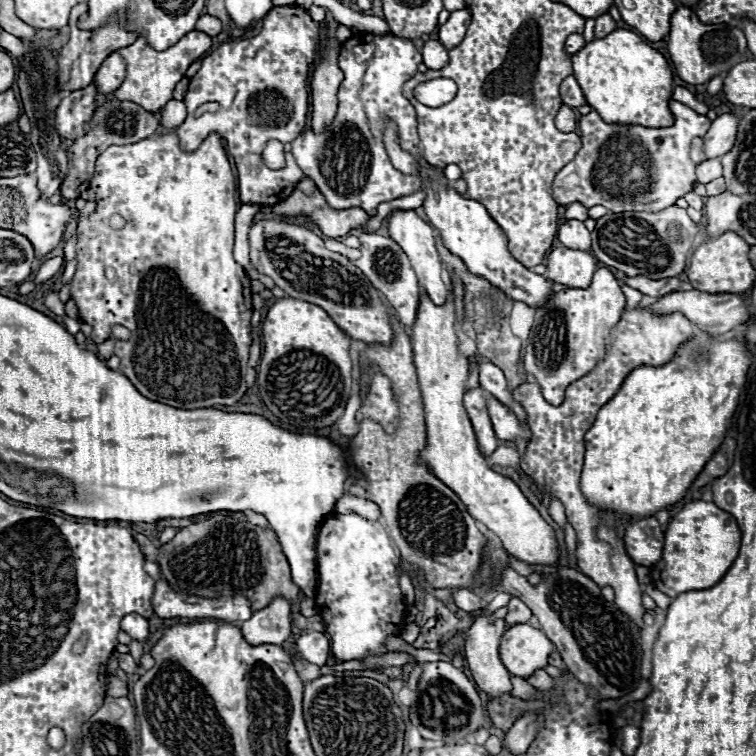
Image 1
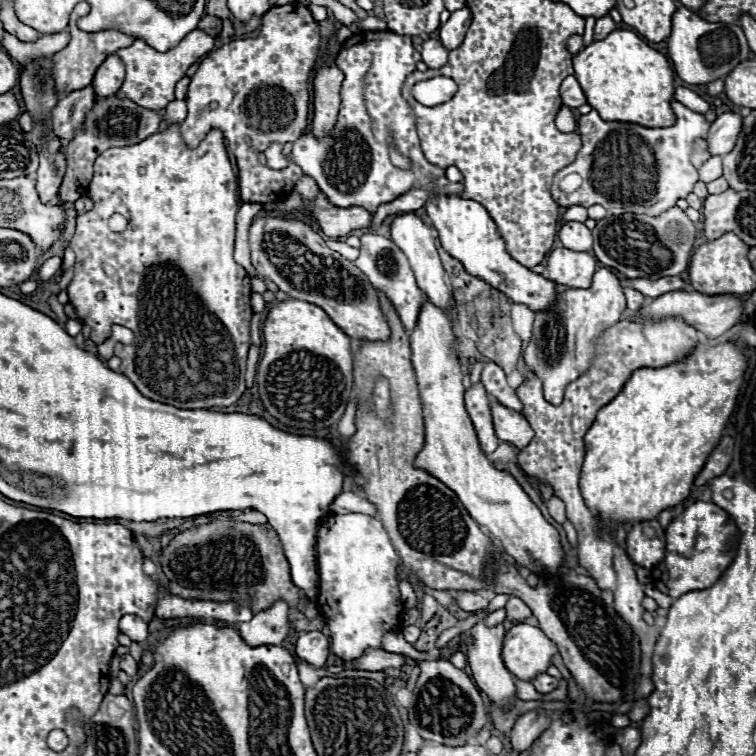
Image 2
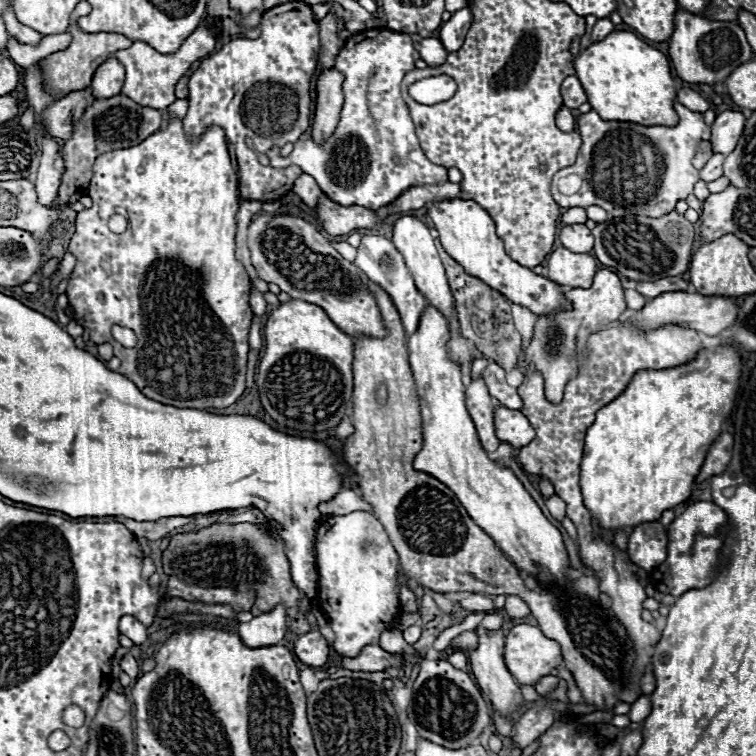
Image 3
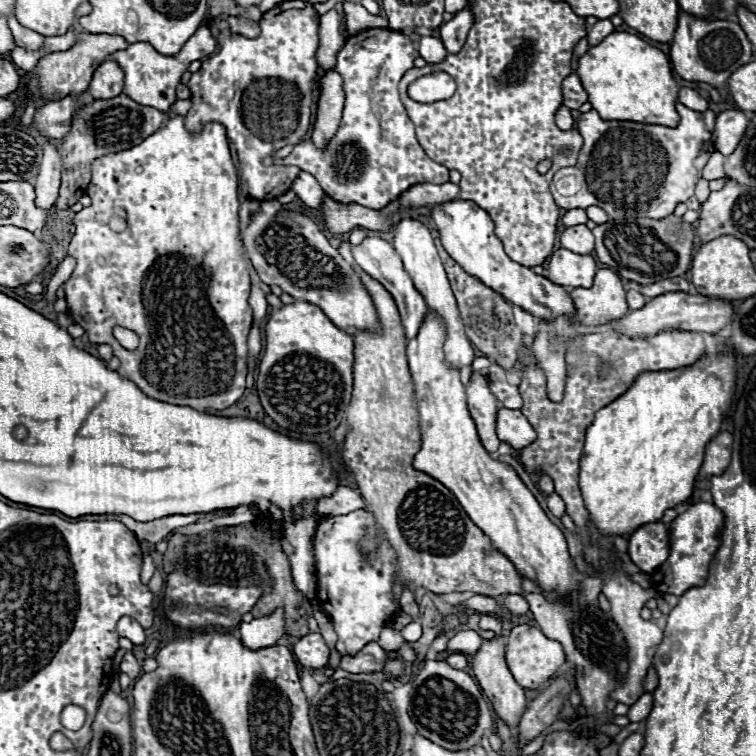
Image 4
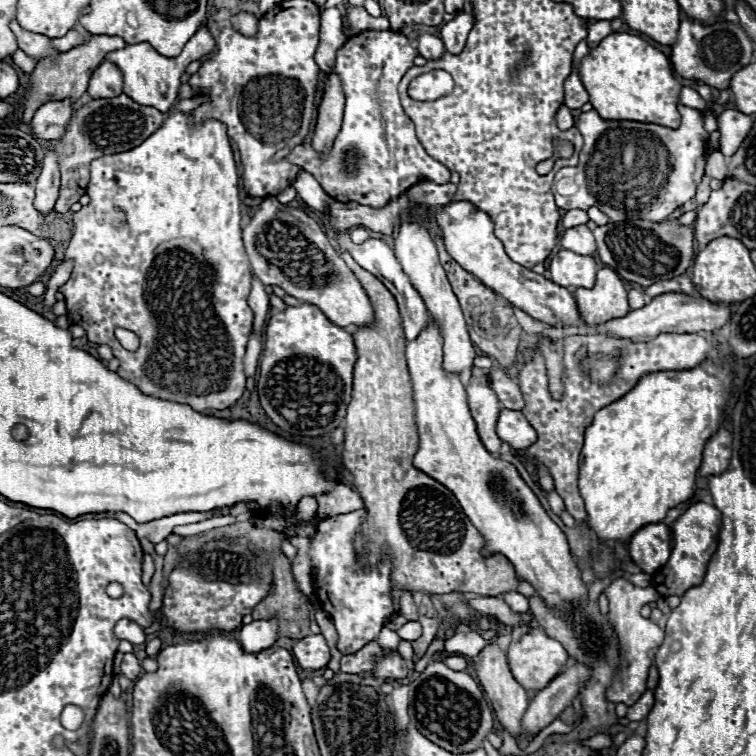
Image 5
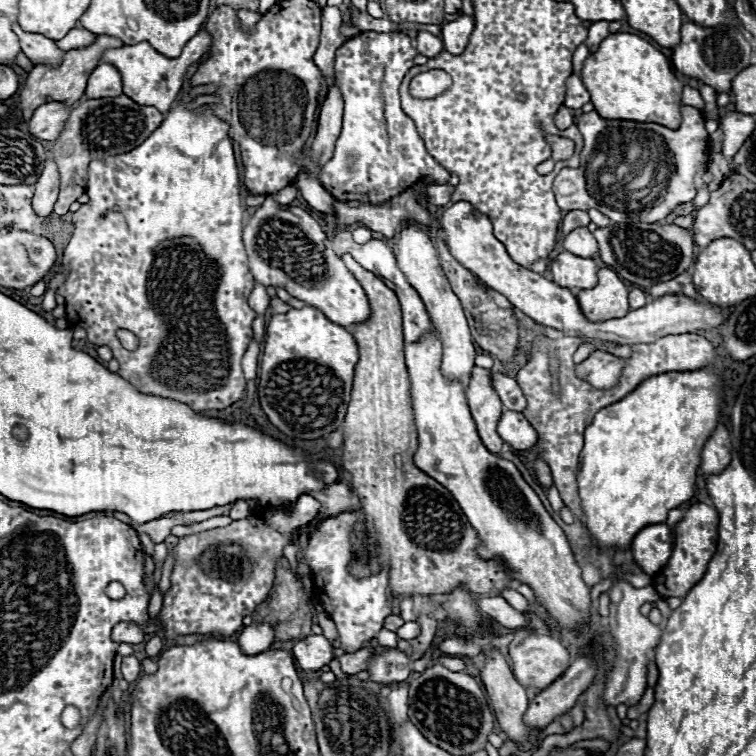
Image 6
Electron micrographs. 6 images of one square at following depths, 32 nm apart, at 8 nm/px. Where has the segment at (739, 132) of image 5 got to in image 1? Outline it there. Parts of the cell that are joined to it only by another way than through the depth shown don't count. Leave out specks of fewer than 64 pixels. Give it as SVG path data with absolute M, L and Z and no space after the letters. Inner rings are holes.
M734 114L718 116L704 136L706 158L708 160L722 158L722 154L726 154L734 146L736 130L738 130L738 118Z

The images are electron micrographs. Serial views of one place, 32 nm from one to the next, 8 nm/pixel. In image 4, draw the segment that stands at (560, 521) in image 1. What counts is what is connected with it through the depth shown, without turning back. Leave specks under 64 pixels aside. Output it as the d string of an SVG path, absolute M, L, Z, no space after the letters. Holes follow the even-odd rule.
M550 494L550 496L548 496L548 508L550 508L550 512L552 512L556 518L562 518L566 504L562 502L562 498L560 498L558 494Z

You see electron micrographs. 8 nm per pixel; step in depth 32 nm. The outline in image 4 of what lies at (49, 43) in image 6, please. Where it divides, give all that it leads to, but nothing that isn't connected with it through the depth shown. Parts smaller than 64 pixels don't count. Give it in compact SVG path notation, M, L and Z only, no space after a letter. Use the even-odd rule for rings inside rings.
M14 14L8 16L8 28L16 40L18 46L24 46L24 48L30 48L30 50L38 50L42 48L44 44L44 36L34 32L34 30L26 30L22 24L18 24L18 20L14 18Z

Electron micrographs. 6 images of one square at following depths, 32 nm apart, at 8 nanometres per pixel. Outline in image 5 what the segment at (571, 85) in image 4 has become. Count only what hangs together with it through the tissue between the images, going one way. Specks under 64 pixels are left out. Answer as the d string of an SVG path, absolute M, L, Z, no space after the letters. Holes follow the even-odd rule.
M572 72L564 82L564 106L576 110L586 102L588 102L588 92L584 90L580 76L576 72Z

